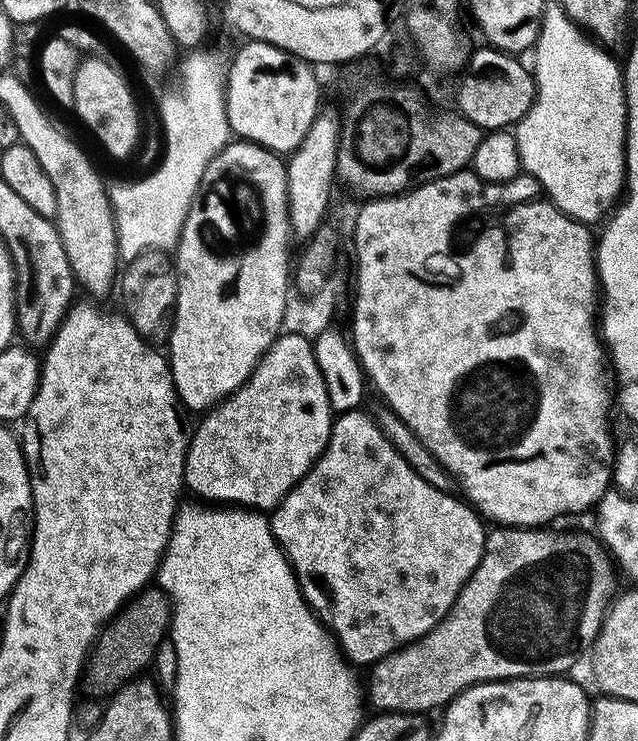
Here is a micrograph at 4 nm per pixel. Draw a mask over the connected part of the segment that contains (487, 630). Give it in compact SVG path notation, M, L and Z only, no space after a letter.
M496 526L488 532L488 541L486 542L486 550L484 551L484 557L482 562L478 566L478 570L474 570L474 574L470 578L470 582L466 582L466 586L458 594L458 598L454 602L454 606L450 610L450 614L446 614L446 618L442 618L442 622L438 622L438 626L434 626L434 630L430 630L430 634L426 634L421 640L415 640L413 644L405 644L403 648L399 648L394 654L390 654L386 658L382 658L377 664L371 665L370 671L372 672L366 676L366 700L369 705L372 704L376 707L375 711L377 713L383 714L386 712L403 712L406 716L424 716L432 712L435 708L440 708L439 710L447 709L448 705L452 701L457 700L459 696L463 694L466 690L471 688L476 688L479 684L501 684L503 680L531 680L533 678L556 678L564 672L572 663L576 660L576 655L580 651L591 649L592 645L596 643L598 634L602 630L604 625L604 617L608 615L608 610L610 605L613 603L614 595L612 596L612 591L616 588L616 574L618 575L617 569L614 567L614 560L611 555L602 547L601 541L597 539L595 535L583 536L580 532L548 532L552 530L541 530L538 528L506 528L503 526Z

